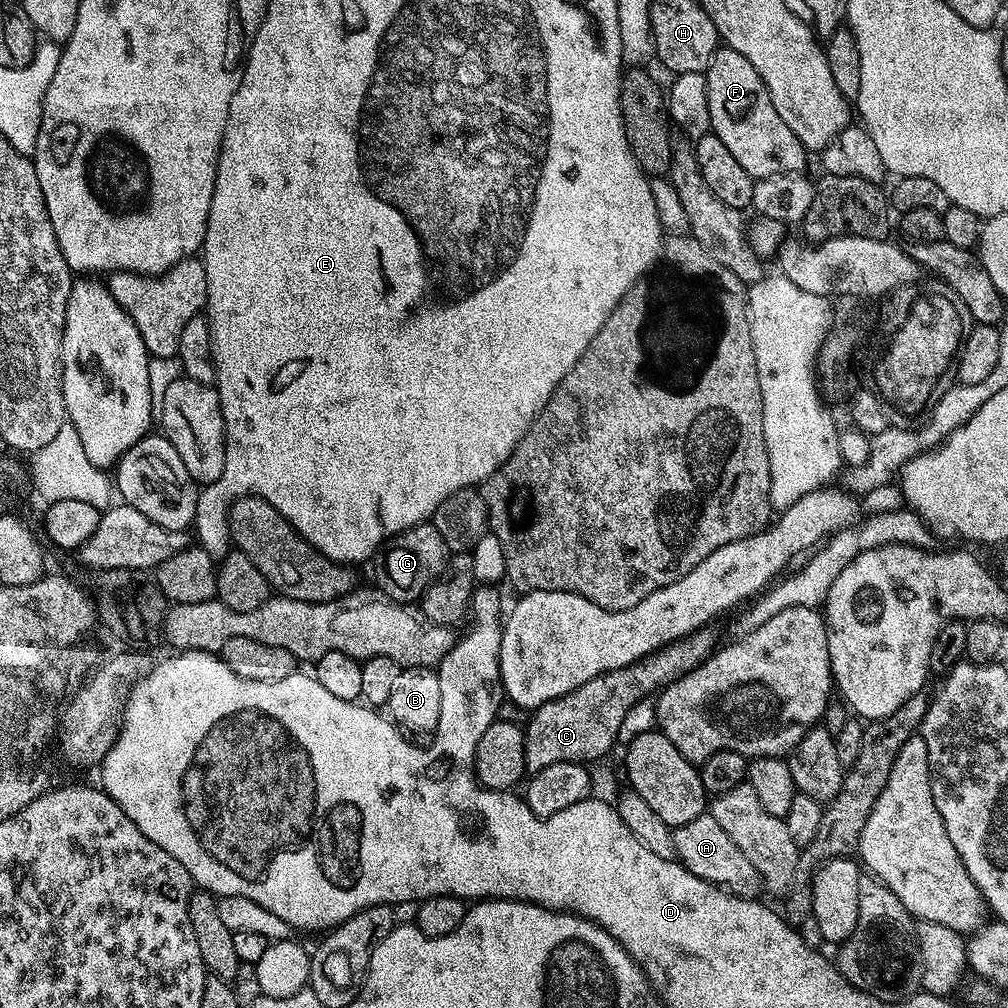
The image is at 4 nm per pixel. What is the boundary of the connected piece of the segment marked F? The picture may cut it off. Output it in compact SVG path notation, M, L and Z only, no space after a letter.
M727 46L717 47L706 69L706 90L711 135L722 138L726 150L738 158L742 170L746 170L753 178L805 171L809 153L790 127L782 122L758 71L742 54Z

